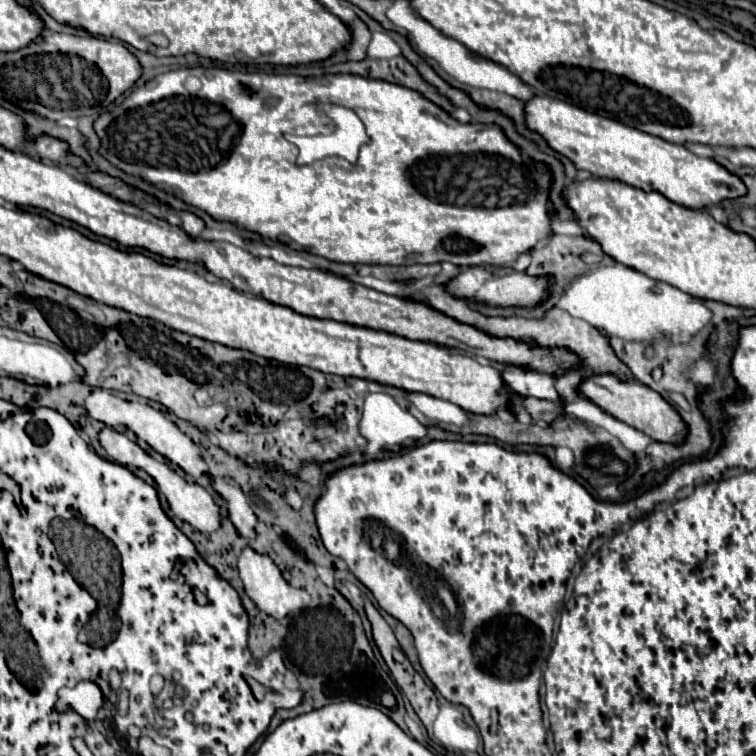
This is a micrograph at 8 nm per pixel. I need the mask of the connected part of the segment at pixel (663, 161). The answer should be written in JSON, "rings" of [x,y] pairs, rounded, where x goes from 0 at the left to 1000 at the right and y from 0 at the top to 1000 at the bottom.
{"rings":[[[706,128],[696,136],[696,163],[712,173],[730,197],[749,205],[765,224],[796,237],[823,239],[849,253],[870,253],[881,263],[910,276],[931,276],[960,263],[974,263],[989,255],[979,234],[968,231],[944,210],[931,210],[913,202],[905,192],[884,189],[812,157],[778,149],[762,139],[735,134],[730,128]]]}

